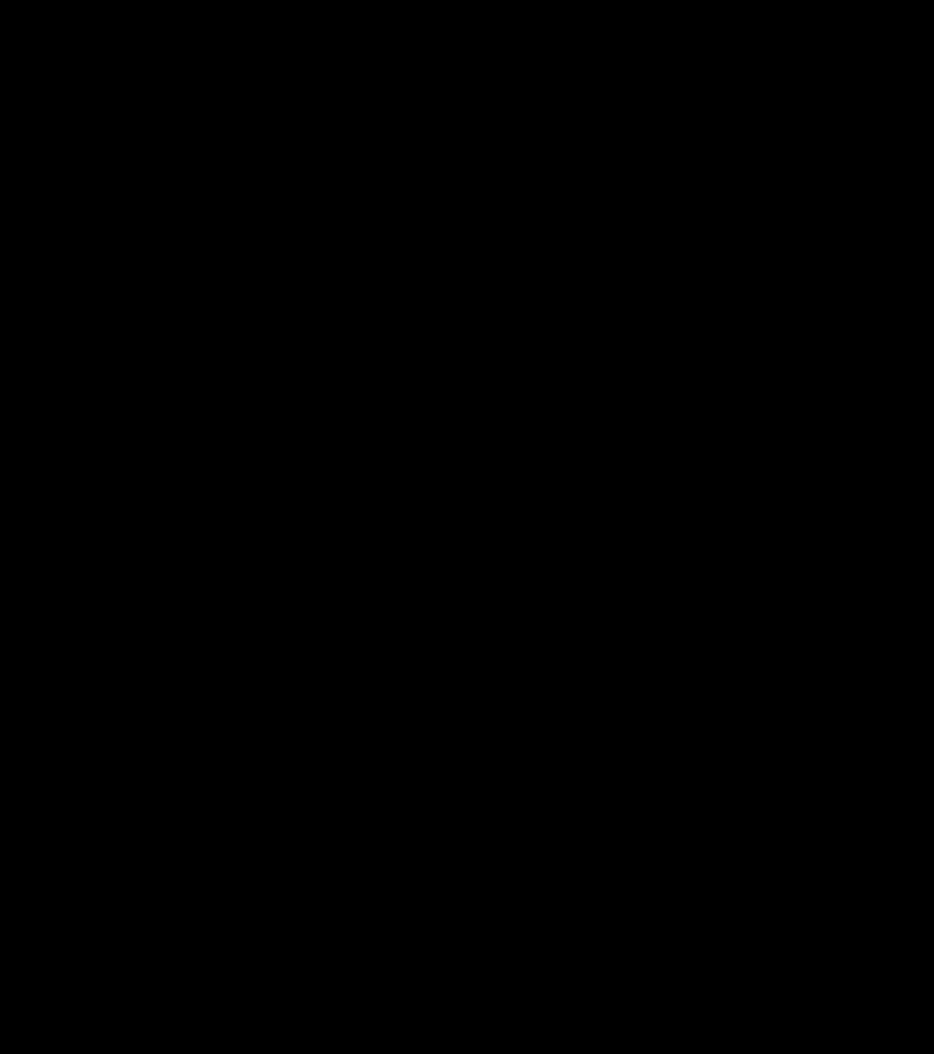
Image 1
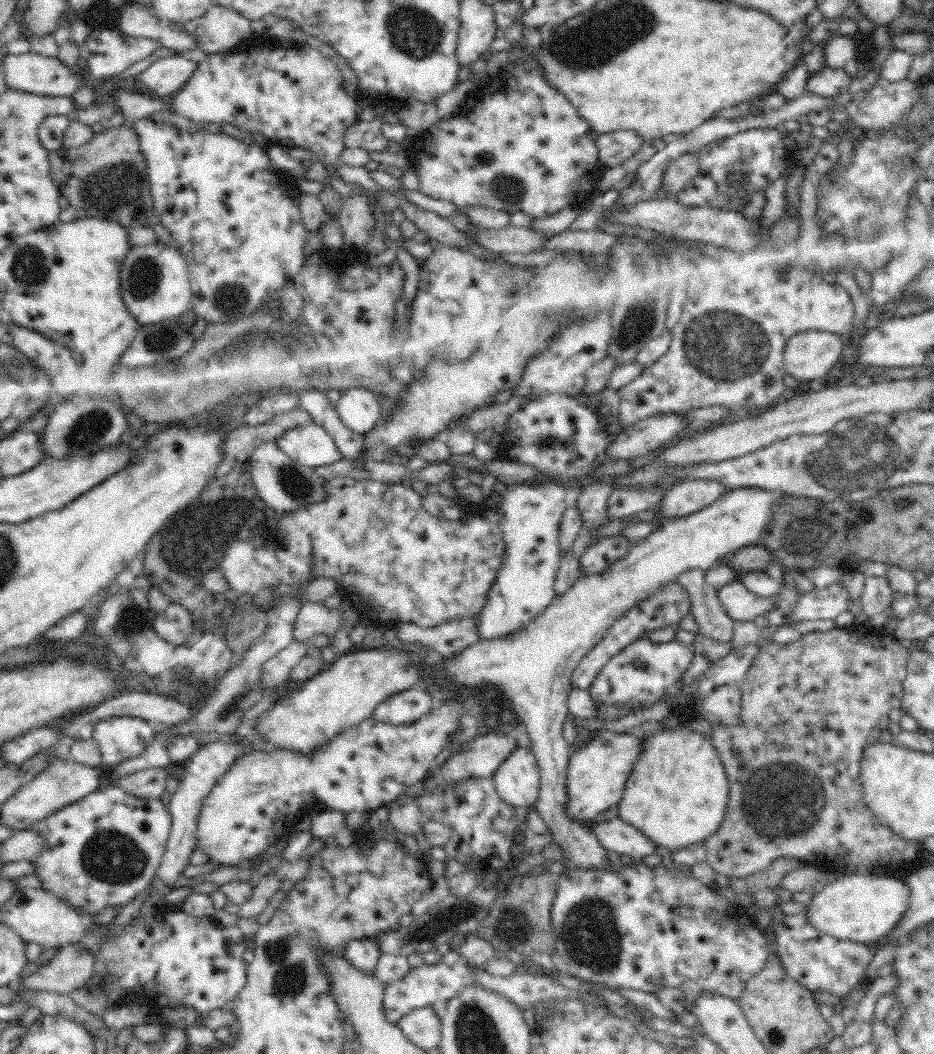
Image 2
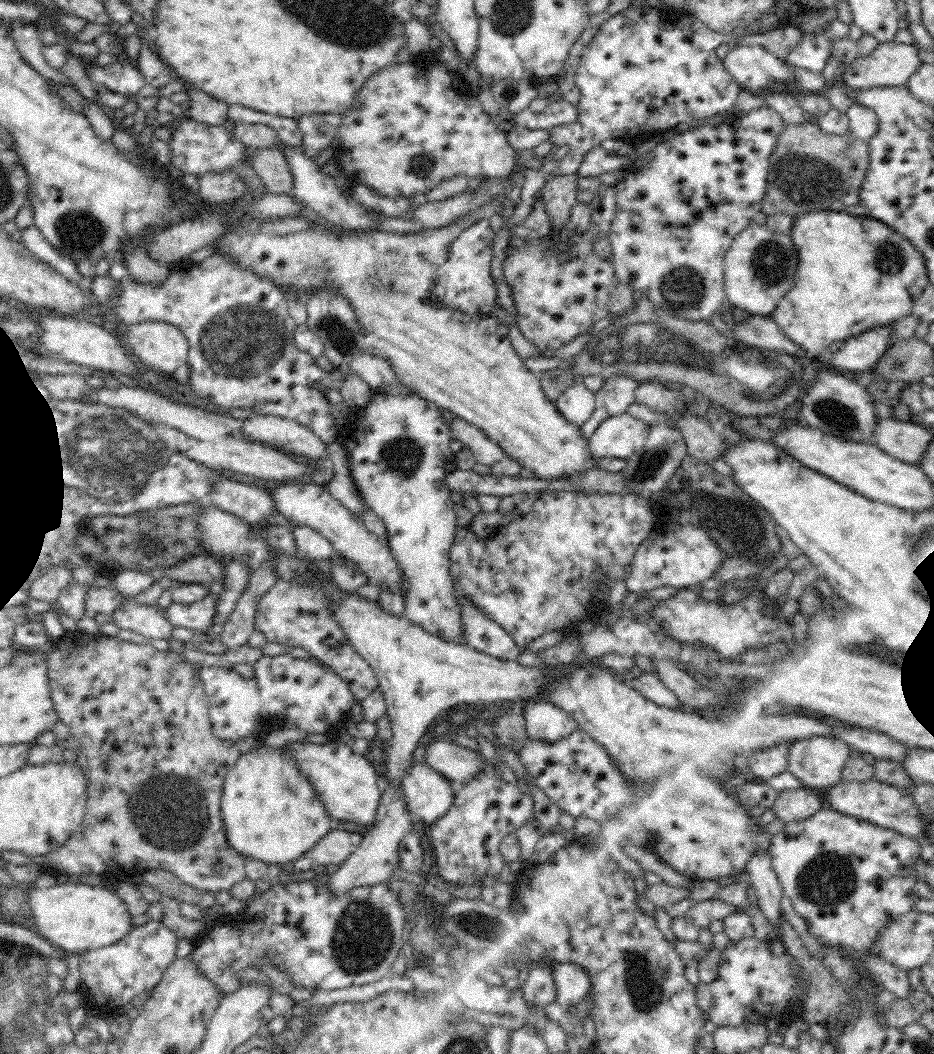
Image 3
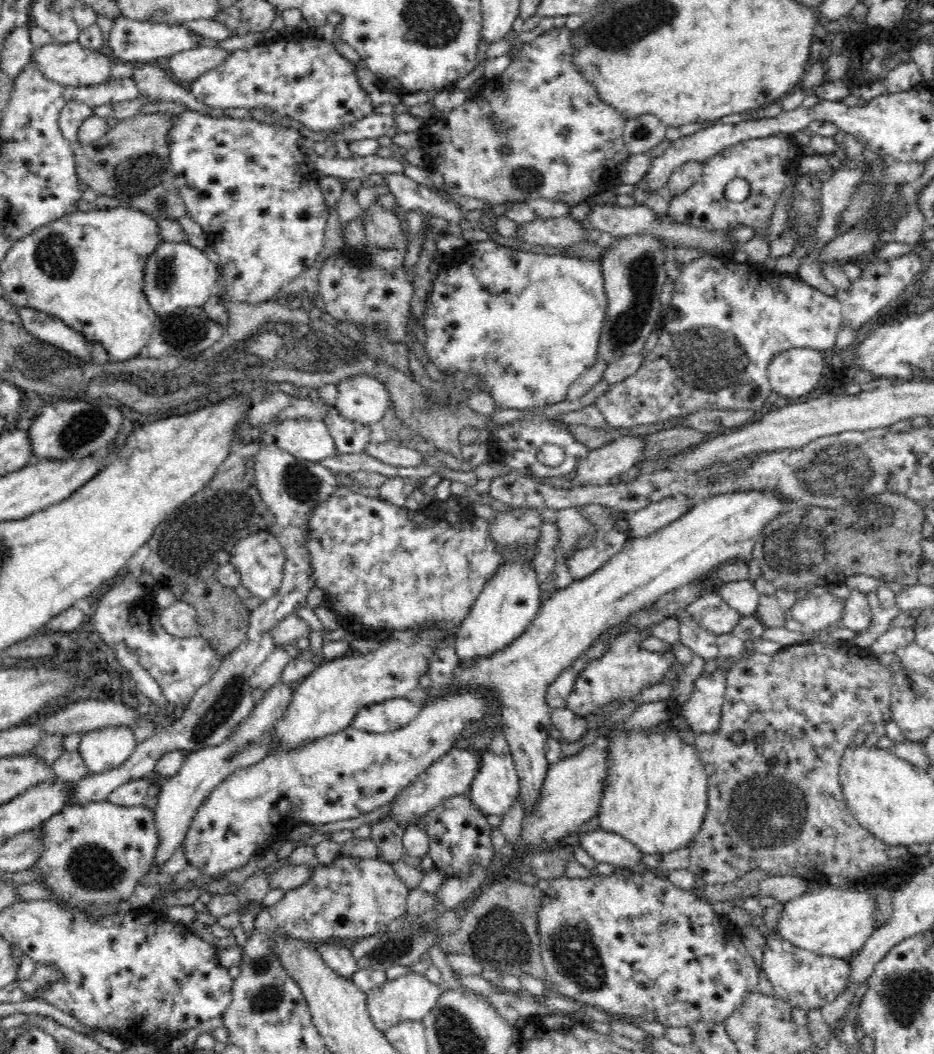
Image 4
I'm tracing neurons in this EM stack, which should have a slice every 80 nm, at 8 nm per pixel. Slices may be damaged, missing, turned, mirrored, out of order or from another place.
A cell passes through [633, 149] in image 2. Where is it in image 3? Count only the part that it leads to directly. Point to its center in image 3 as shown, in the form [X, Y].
[318, 130]

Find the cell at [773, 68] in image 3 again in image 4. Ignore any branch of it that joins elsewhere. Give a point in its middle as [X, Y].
[186, 66]

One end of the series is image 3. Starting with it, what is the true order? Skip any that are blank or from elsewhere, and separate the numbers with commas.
3, 2, 4

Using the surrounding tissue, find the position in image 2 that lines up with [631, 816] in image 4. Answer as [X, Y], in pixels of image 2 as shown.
[650, 806]

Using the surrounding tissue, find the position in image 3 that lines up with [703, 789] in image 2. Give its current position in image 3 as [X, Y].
[246, 800]

